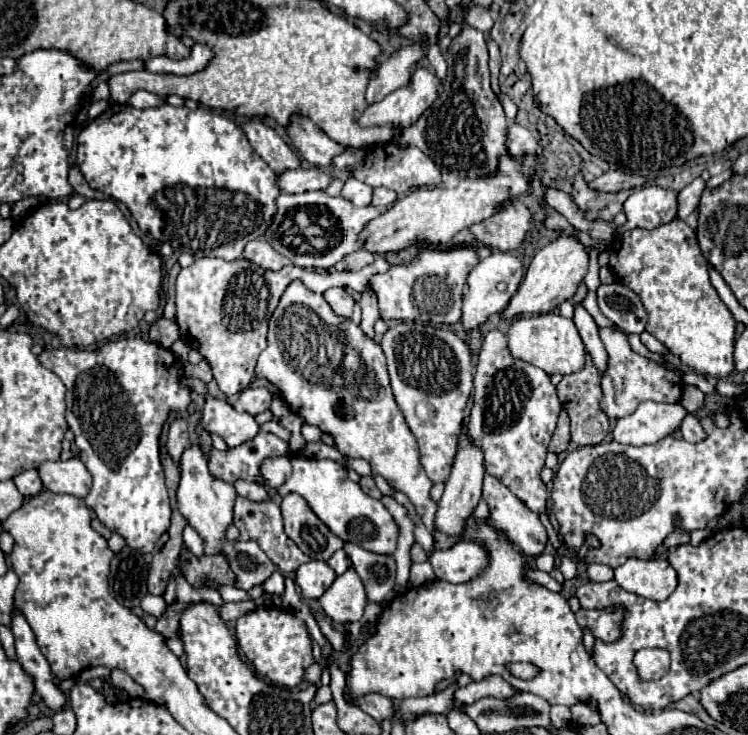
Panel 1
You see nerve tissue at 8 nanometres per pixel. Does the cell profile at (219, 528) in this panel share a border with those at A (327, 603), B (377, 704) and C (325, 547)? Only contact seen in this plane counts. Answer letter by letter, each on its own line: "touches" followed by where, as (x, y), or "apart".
A: apart
B: apart
C: apart

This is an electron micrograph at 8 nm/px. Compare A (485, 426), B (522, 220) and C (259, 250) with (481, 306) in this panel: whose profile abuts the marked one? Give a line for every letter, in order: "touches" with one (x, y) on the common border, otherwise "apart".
A: touches (480, 345)
B: touches (502, 250)
C: apart

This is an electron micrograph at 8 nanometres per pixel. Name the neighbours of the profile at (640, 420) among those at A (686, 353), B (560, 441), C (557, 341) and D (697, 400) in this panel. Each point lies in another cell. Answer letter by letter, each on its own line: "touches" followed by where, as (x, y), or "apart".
A: apart
B: apart
C: apart
D: touches (684, 407)

